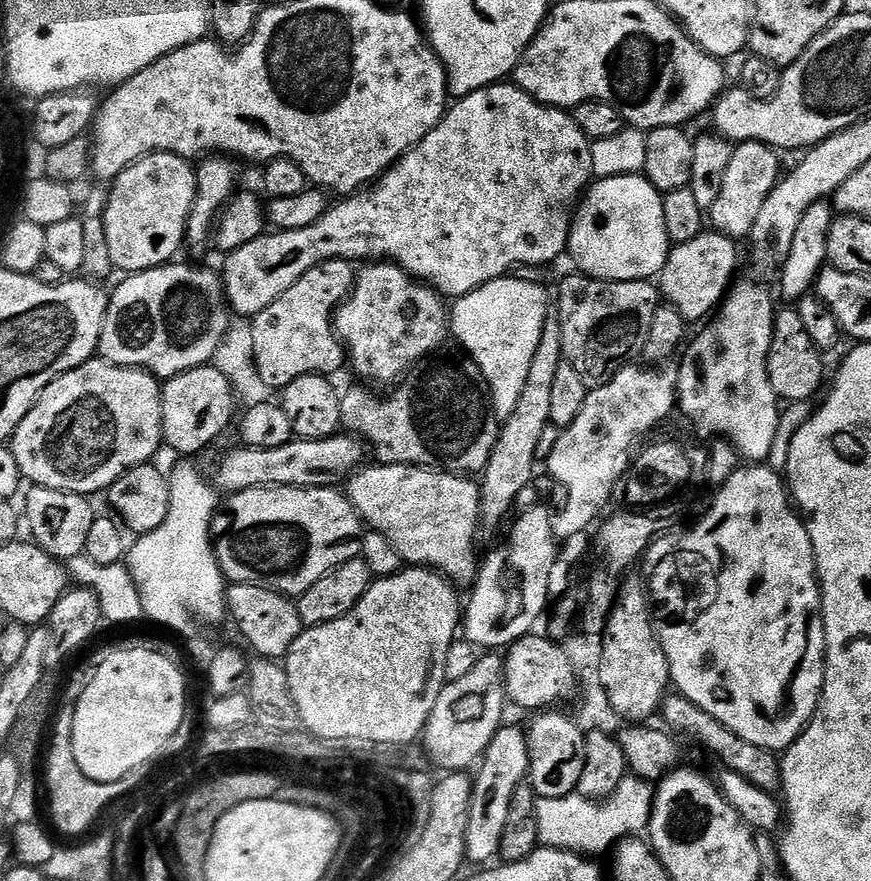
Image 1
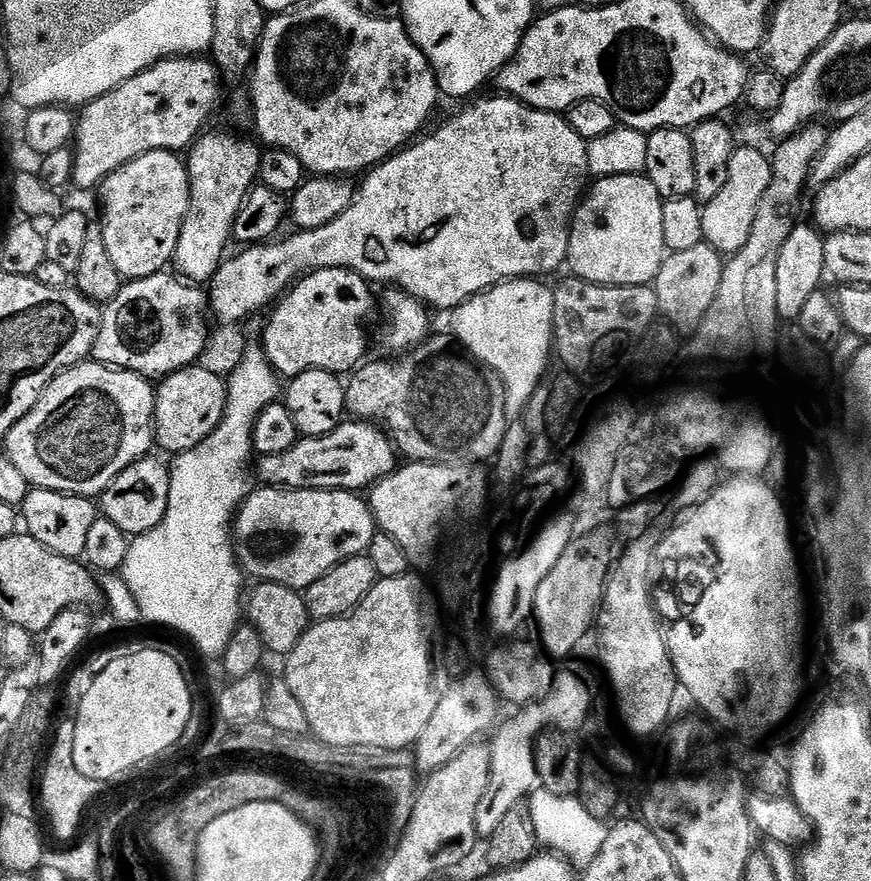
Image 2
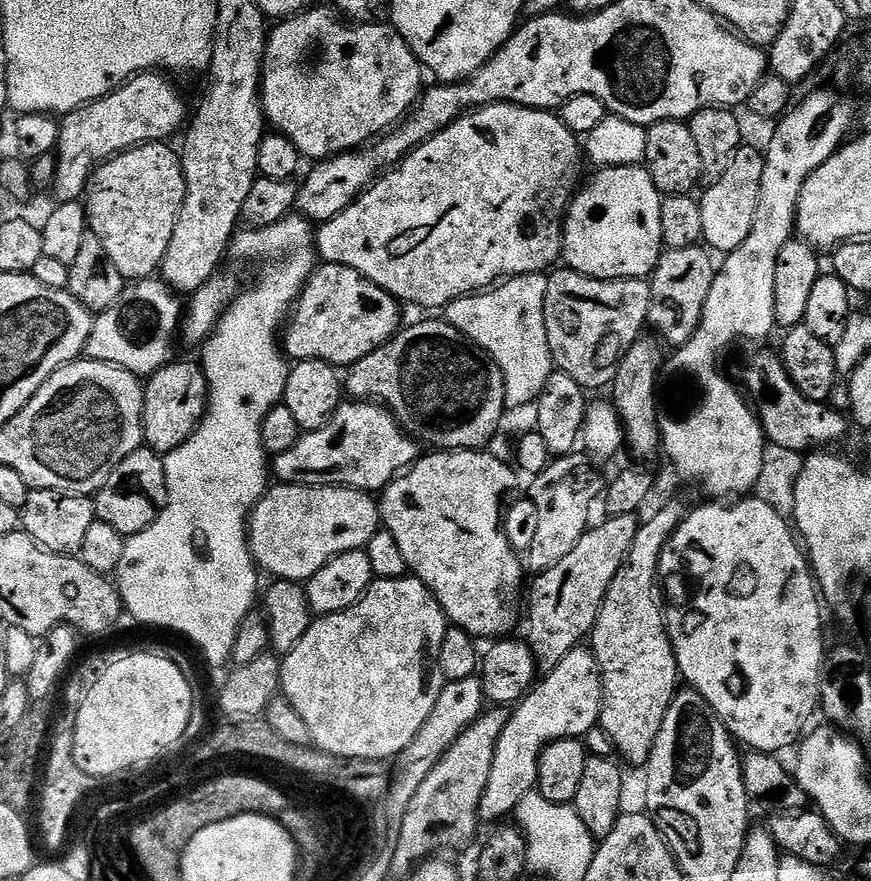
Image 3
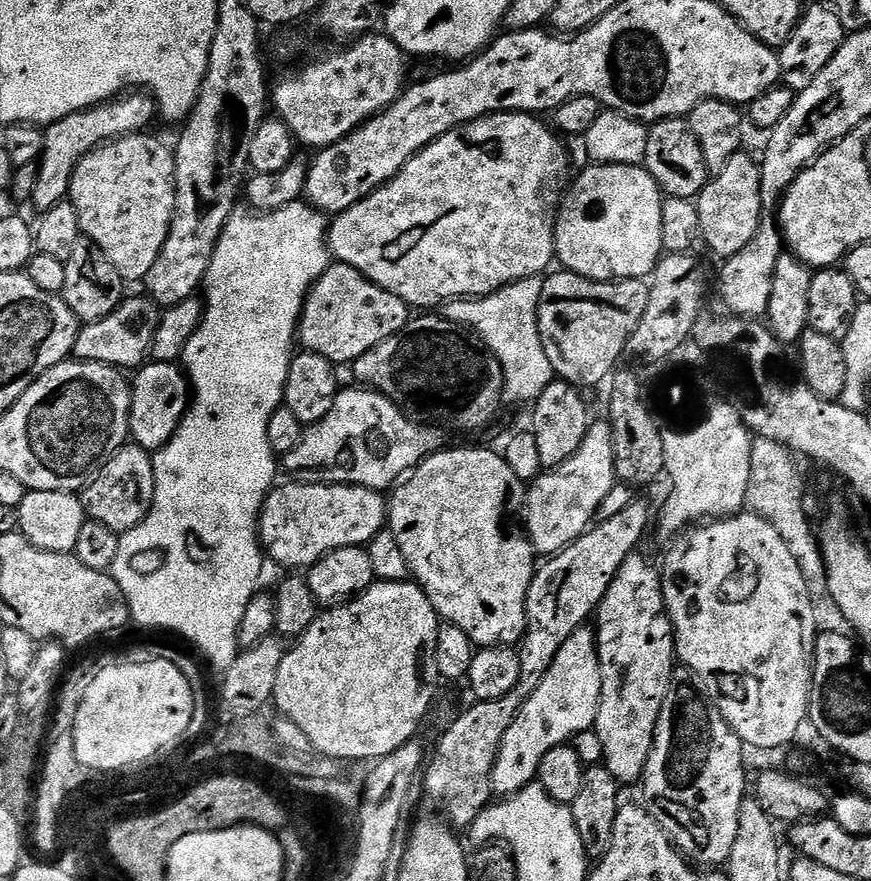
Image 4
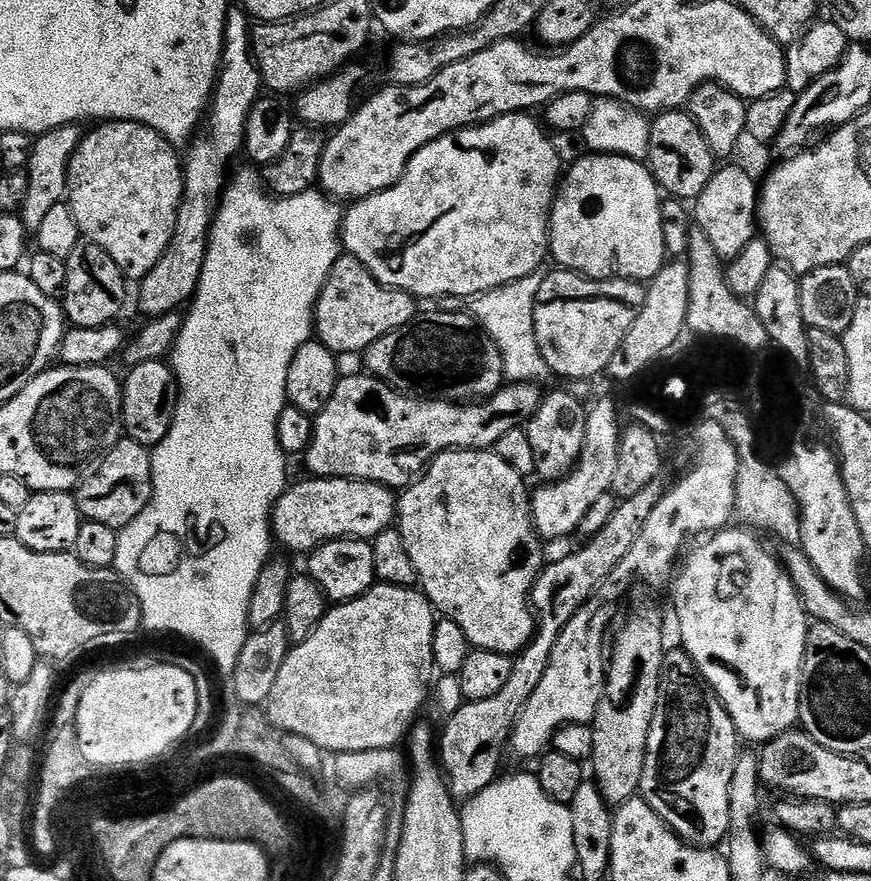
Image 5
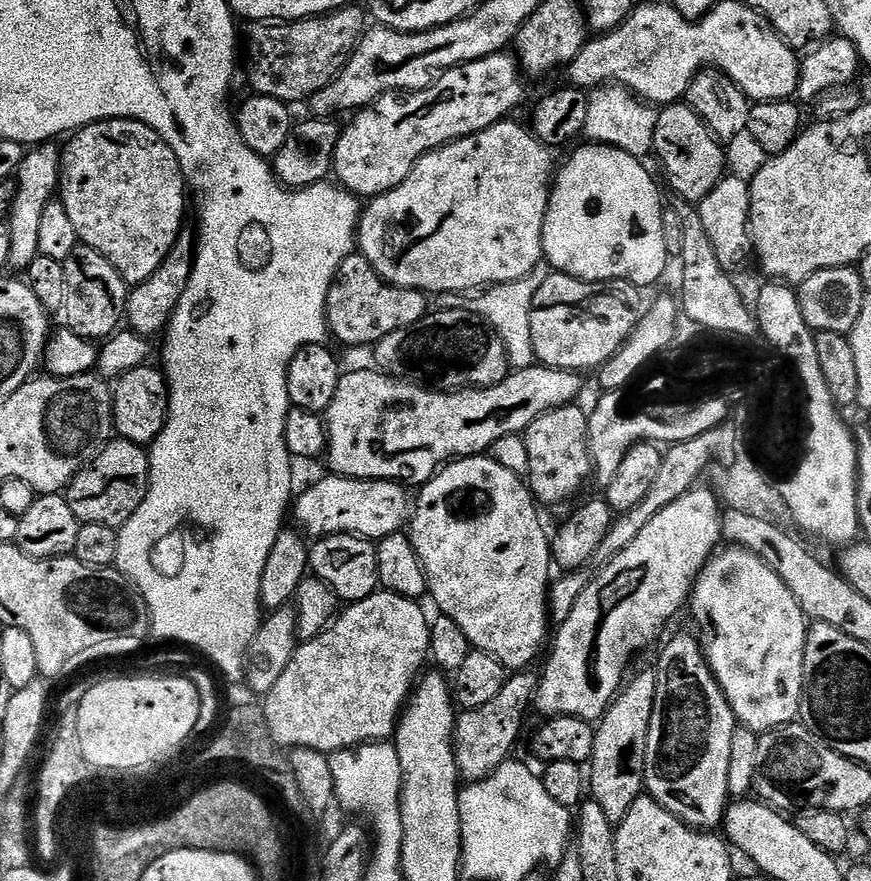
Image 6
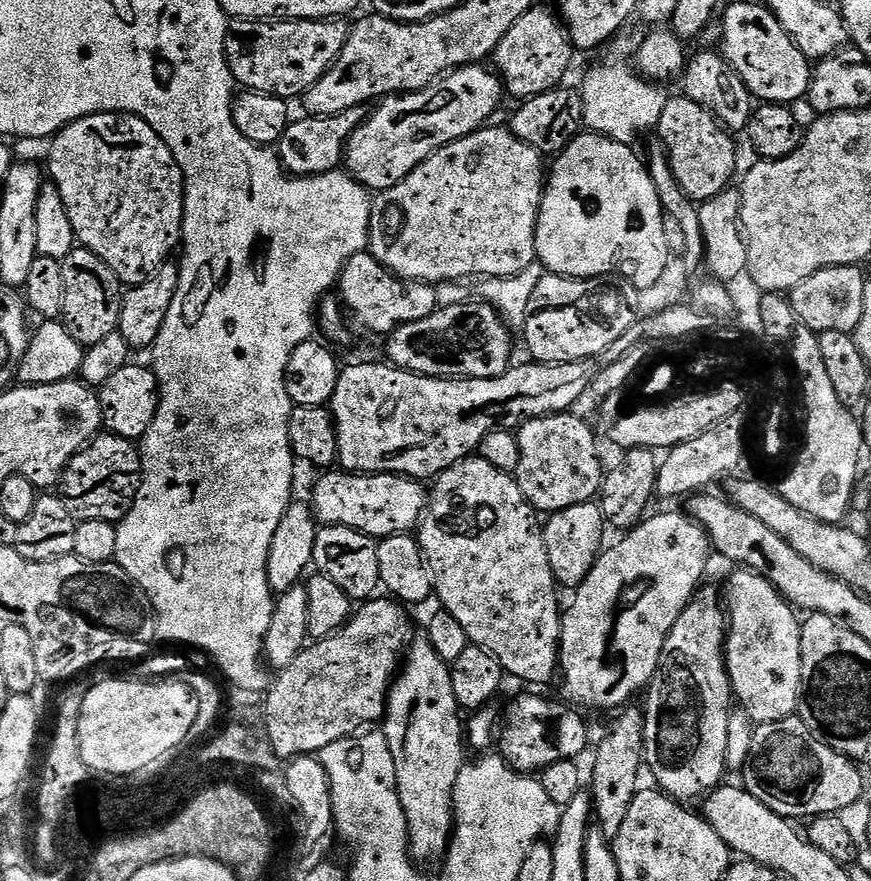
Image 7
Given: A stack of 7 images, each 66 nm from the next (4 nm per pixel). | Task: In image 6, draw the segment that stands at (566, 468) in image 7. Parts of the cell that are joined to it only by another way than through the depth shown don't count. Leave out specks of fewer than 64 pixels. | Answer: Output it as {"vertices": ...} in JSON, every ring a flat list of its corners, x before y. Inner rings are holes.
{"vertices":[[571,403,550,410,539,416,523,433,526,451,530,454,526,483,529,492,541,505,560,504,570,499,587,482,588,475,589,478,593,475,587,436,589,413,576,407,575,403]]}

